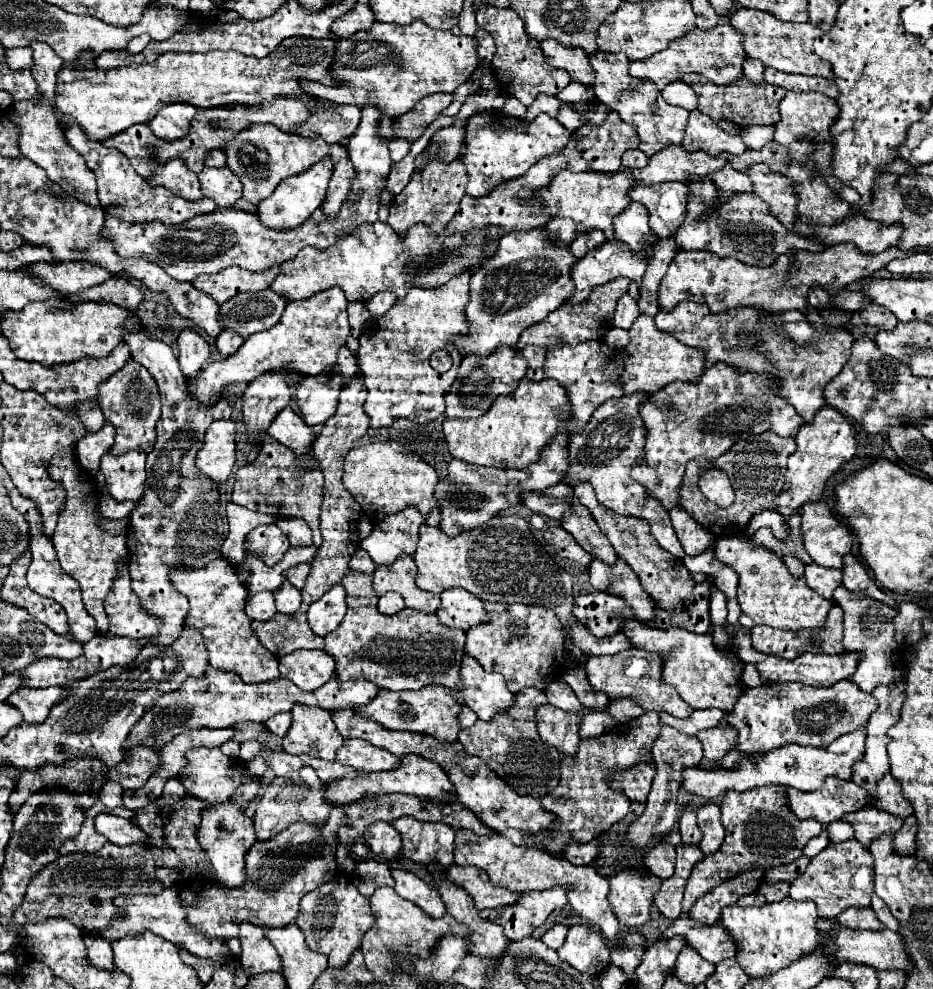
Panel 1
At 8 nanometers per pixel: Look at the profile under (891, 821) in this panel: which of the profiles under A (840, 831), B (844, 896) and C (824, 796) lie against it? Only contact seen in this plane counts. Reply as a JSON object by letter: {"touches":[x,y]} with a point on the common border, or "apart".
{"A":{"touches":[850,825]},"B":{"touches":[860,842]},"C":{"touches":[854,811]}}

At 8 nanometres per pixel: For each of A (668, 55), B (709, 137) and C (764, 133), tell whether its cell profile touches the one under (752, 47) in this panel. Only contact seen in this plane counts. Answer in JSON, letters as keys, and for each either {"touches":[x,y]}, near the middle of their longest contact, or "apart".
{"A":{"touches":[741,37]},"B":"apart","C":"apart"}

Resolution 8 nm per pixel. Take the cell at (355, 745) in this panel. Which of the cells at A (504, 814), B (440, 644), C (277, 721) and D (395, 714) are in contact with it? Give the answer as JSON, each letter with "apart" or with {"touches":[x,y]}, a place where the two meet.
{"A":{"touches":[374,746]},"B":"apart","C":"apart","D":"apart"}

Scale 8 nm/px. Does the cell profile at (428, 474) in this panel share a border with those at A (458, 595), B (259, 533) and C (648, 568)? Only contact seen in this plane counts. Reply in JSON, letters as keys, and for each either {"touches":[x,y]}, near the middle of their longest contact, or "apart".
{"A":"apart","B":"apart","C":"apart"}

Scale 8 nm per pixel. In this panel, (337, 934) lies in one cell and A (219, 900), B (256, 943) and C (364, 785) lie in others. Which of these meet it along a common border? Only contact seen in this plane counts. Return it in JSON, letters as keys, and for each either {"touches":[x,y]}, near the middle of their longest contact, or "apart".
{"A":{"touches":[309,892]},"B":"apart","C":"apart"}

